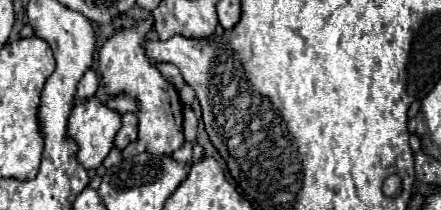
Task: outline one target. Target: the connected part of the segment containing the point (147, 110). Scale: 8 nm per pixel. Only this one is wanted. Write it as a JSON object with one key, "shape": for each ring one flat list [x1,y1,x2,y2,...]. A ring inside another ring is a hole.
{"shape":[[152,18,140,22,128,30,116,30,112,38,99,50,98,66,102,82,108,94,126,94,138,100,138,140,130,142,122,150,122,158,130,158,142,152,156,156,172,156,178,148,184,146,184,126,182,126,182,100,178,90,154,68,146,58,142,44,148,30,152,28]]}

